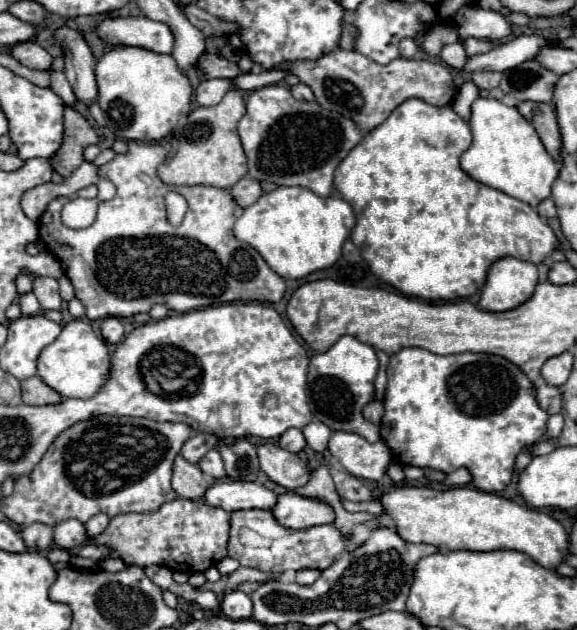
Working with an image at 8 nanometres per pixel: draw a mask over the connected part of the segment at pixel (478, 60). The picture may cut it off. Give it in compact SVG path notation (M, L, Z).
M520 36L514 38L506 44L500 44L498 48L486 52L486 54L474 54L466 58L466 64L462 66L464 74L472 74L472 72L492 72L492 70L508 70L514 68L526 60L532 60L534 54L538 54L538 50L542 46L546 46L550 42L542 40L540 36Z

